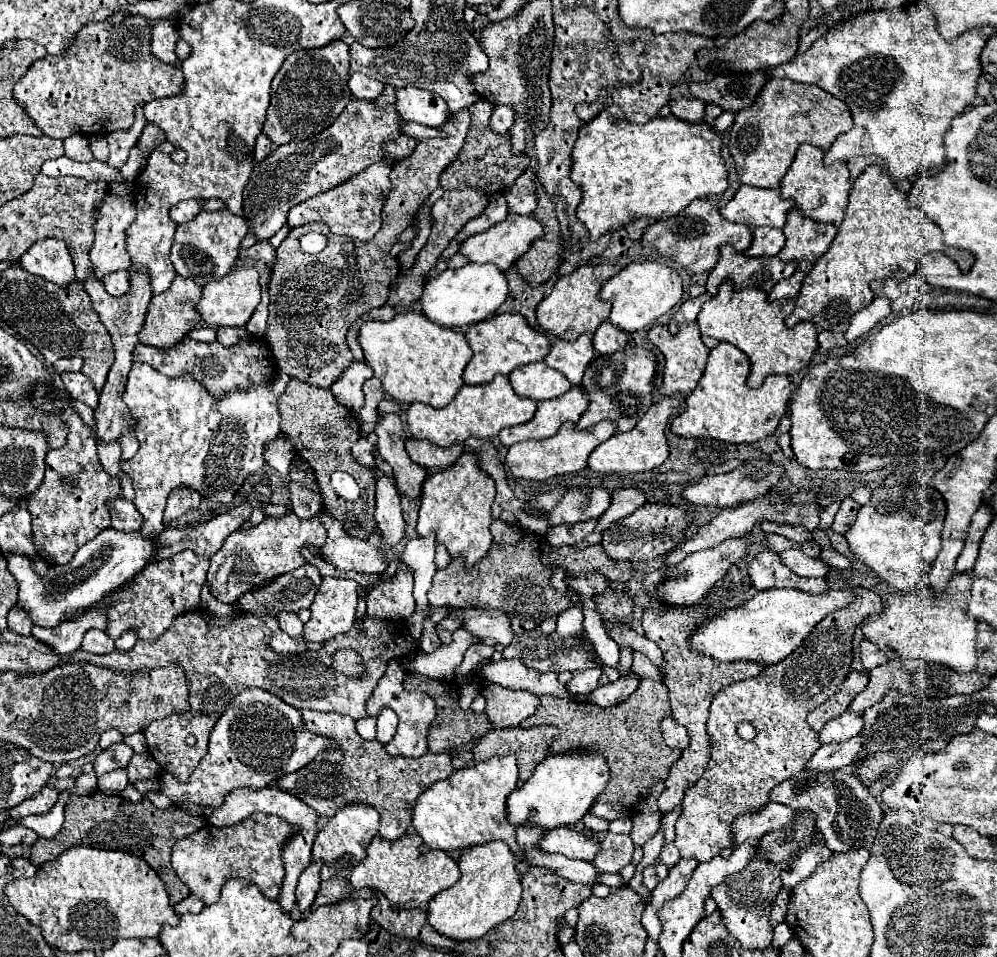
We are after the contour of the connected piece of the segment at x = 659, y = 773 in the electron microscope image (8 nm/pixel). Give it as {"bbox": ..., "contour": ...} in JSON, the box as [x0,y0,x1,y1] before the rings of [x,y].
{"bbox":[520,680,680,810],"contour":[[[642,680],[636,692],[622,704],[600,708],[590,702],[558,700],[554,696],[542,696],[536,714],[526,718],[520,726],[534,728],[542,724],[556,724],[560,736],[550,746],[550,754],[560,754],[572,748],[594,748],[600,750],[610,766],[610,782],[597,802],[622,804],[634,810],[642,802],[656,780],[666,780],[670,766],[680,758],[680,750],[666,746],[660,732],[660,722],[670,714],[668,690],[662,682]]]}

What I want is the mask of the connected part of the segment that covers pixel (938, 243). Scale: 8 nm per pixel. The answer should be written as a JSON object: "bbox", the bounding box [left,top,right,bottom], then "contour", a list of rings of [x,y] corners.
{"bbox":[786,166,974,332],"contour":[[[868,166],[850,190],[846,218],[830,250],[816,262],[812,272],[804,278],[802,290],[796,298],[794,312],[786,318],[786,326],[798,322],[814,322],[816,326],[832,332],[844,332],[850,318],[874,300],[870,282],[876,278],[904,280],[918,270],[918,256],[934,250],[954,256],[962,270],[974,264],[974,254],[968,250],[948,248],[942,242],[942,230],[928,220],[922,210],[910,210],[908,194],[898,190],[882,166]]]}

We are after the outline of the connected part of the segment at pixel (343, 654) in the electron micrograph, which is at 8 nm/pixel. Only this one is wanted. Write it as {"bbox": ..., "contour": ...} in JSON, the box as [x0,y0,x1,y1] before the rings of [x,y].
{"bbox":[332,650,366,678],"contour":[[[338,650],[332,656],[332,666],[338,672],[342,672],[346,676],[352,676],[352,678],[362,678],[364,670],[366,670],[366,664],[364,664],[362,656],[354,650]]]}

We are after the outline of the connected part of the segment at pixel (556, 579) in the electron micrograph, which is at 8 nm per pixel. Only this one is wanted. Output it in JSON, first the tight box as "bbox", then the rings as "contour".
{"bbox":[550,568,568,592],"contour":[[[554,568],[552,570],[552,576],[550,576],[550,584],[552,584],[552,588],[556,588],[556,590],[560,590],[560,592],[568,592],[568,586],[566,586],[566,582],[564,582],[564,570],[562,568]]]}

